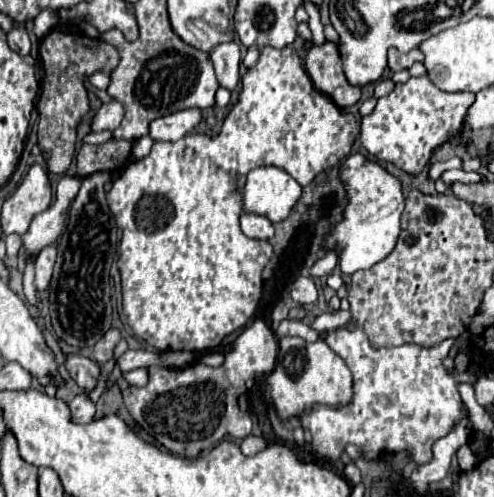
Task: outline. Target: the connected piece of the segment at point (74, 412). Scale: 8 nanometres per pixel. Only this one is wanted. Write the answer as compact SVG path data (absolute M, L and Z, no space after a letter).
M78 394L70 404L70 416L72 416L72 422L78 422L78 424L86 424L94 418L94 412L96 412L96 406L90 402L90 398L86 394Z

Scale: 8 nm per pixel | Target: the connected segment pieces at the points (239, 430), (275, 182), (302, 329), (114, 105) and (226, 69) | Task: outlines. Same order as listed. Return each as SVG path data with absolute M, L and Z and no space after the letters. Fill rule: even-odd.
M256 318L236 338L232 350L226 354L222 366L212 368L192 364L186 368L152 366L150 382L144 388L130 386L124 390L124 404L130 416L164 448L184 458L196 458L226 438L246 438L252 432L252 418L248 410L246 382L260 378L274 370L278 356L278 342L274 332L262 318Z
M260 166L248 172L244 186L244 210L282 222L298 202L302 186L278 166Z
M284 320L280 322L278 330L276 330L276 336L300 336L304 340L318 340L318 332L312 330L310 326L306 326L304 322L300 320Z
M112 100L108 104L102 104L102 108L98 110L98 114L94 116L94 122L92 122L92 130L94 132L104 132L104 130L116 130L122 122L122 104Z
M236 42L220 44L212 50L210 60L216 70L216 78L222 88L234 92L240 82L240 48Z

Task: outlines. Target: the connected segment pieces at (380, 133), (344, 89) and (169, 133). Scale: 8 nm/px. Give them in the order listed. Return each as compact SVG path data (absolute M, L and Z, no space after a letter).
M428 76L410 78L378 100L372 114L362 118L362 146L378 160L392 162L410 176L418 176L430 162L436 148L452 142L462 132L462 122L468 106L474 104L472 92L444 92L430 82Z
M326 42L324 46L310 48L304 60L306 72L314 82L314 88L326 94L336 106L352 106L360 100L360 88L348 84L342 72L342 60L336 44Z
M186 108L180 112L174 112L170 116L158 118L150 124L150 138L152 140L166 140L176 142L194 128L198 128L202 122L202 110L198 108Z

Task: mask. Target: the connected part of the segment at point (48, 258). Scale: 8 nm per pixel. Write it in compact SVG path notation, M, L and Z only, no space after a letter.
M48 246L38 254L38 258L36 258L36 280L34 280L34 286L38 292L44 292L48 288L54 262L56 262L56 248L54 246Z

